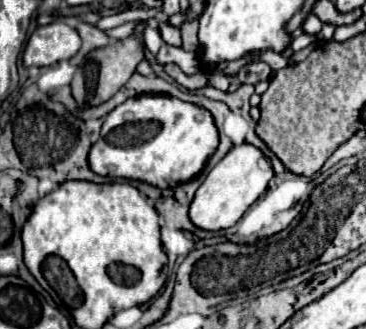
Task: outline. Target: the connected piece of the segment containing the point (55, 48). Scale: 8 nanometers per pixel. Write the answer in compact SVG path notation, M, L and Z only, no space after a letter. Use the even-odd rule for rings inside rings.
M56 21L46 27L38 27L24 49L24 67L46 67L58 61L70 59L80 49L80 35L76 29L68 27L64 21Z

